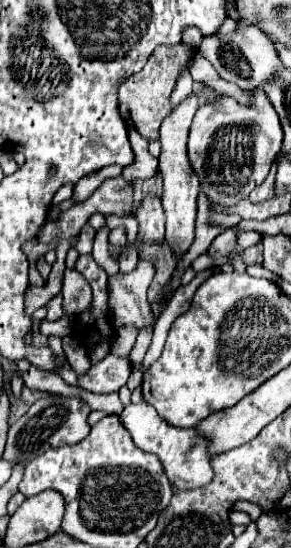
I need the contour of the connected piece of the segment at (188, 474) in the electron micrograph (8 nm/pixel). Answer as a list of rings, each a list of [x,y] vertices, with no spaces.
[[[147,402],[141,404],[129,404],[121,414],[119,414],[121,424],[129,430],[133,442],[137,448],[145,450],[145,452],[153,452],[157,454],[157,458],[161,460],[165,474],[169,478],[169,482],[179,488],[179,490],[191,490],[191,488],[203,488],[209,484],[209,480],[213,478],[213,470],[209,464],[209,454],[207,454],[207,442],[201,434],[197,434],[193,428],[183,430],[183,428],[175,428],[169,426],[157,412],[153,406],[149,406]]]

